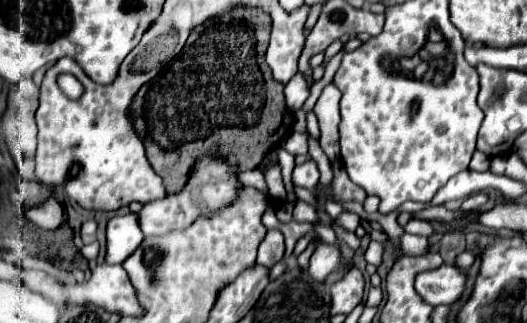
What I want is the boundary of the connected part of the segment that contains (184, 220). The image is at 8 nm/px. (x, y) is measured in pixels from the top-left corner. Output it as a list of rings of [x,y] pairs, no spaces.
[[[212,157],[200,159],[196,165],[196,171],[192,171],[192,179],[188,179],[186,187],[180,193],[176,193],[174,197],[150,201],[138,211],[140,229],[144,235],[164,235],[172,229],[188,227],[202,211],[212,211],[216,207],[230,203],[238,187],[240,187],[240,183],[236,183],[236,173],[230,171],[228,161],[220,161],[220,159],[212,159]]]

